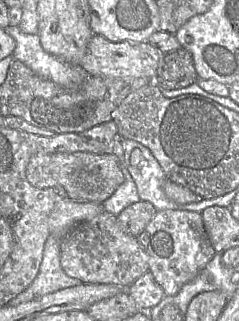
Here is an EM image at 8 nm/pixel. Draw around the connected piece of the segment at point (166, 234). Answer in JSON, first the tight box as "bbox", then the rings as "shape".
{"bbox":[136,211,216,296],"shape":[[[157,211],[136,238],[148,257],[149,271],[167,296],[175,296],[183,285],[196,278],[216,253],[206,234],[202,214],[196,211]]]}

